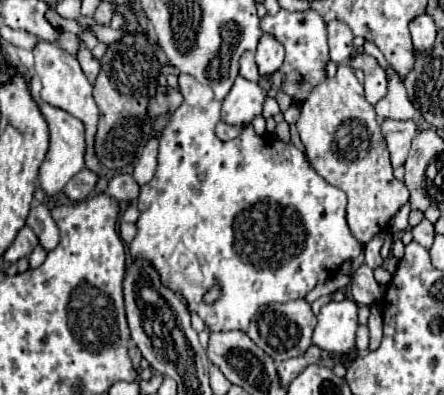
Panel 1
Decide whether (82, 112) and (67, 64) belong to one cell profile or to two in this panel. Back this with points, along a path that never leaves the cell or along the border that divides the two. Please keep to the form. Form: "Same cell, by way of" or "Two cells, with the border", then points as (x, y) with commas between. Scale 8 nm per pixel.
Same cell, by way of (69, 89)

